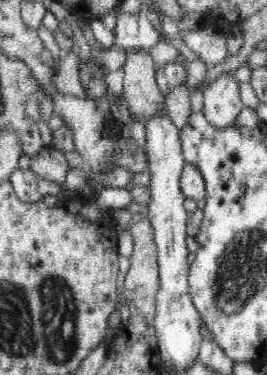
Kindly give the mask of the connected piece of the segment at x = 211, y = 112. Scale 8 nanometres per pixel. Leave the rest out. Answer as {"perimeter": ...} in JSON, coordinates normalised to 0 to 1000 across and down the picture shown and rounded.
{"perimeter":[[[869,189],[820,197],[764,237],[768,315],[813,341],[880,339],[895,299],[914,288],[895,219]]]}

